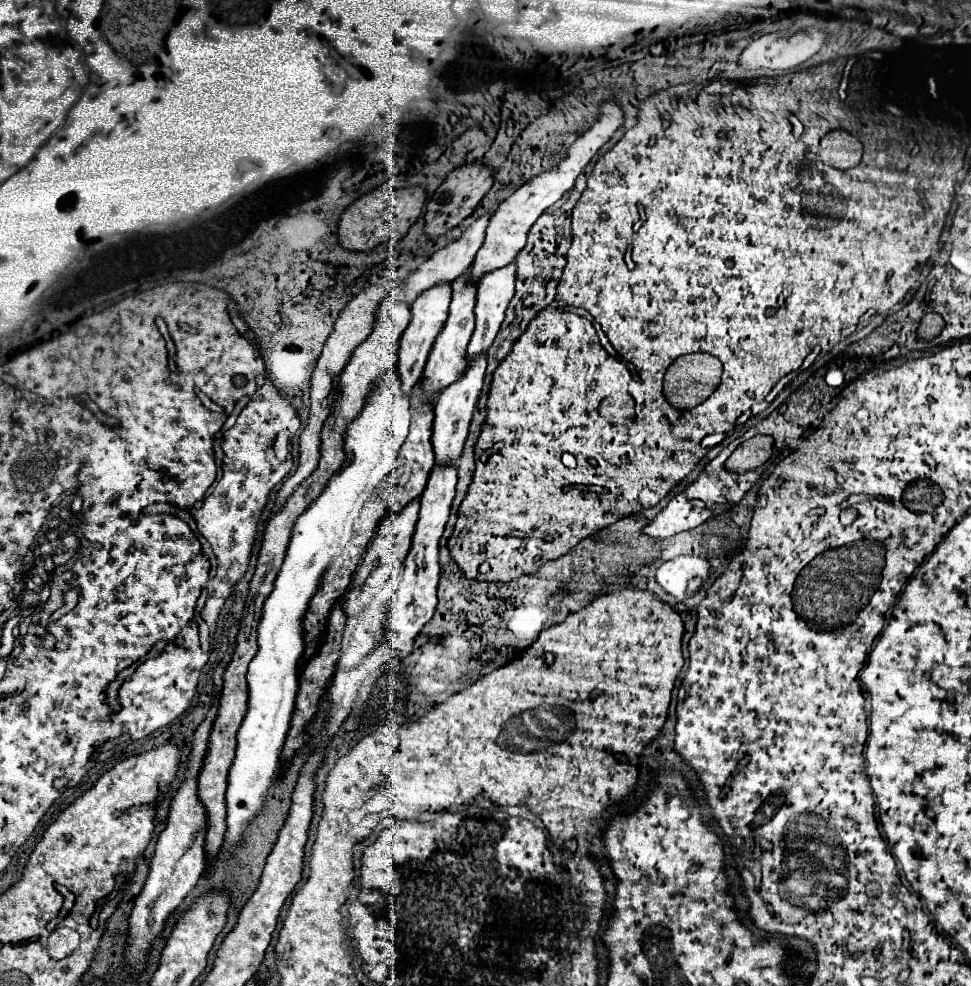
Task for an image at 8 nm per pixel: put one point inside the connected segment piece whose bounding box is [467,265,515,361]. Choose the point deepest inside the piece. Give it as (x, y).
(493, 295)

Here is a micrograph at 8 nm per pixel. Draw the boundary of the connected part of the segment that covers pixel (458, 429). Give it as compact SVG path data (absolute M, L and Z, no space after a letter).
M479 359L479 363L475 363L475 367L467 367L467 371L463 373L463 379L459 379L459 383L455 383L455 387L447 387L447 391L443 391L443 395L439 395L439 403L435 405L435 421L433 421L433 435L431 435L431 445L433 445L437 467L455 465L457 459L461 457L463 443L469 435L473 411L475 411L475 405L477 405L481 389L483 389L485 367L487 367L487 359Z

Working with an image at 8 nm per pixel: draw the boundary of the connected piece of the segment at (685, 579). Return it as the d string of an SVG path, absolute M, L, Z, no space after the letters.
M683 555L665 561L657 569L657 583L665 593L673 595L677 601L683 601L699 591L699 587L709 579L709 563L703 557Z

